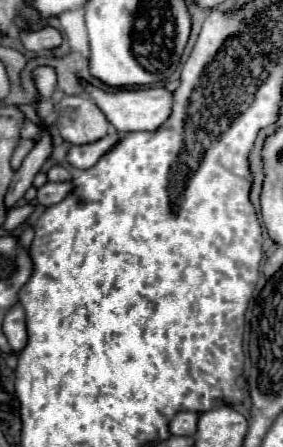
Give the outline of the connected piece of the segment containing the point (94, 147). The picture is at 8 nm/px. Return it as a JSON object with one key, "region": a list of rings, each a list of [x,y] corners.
{"region":[[[112,131],[110,135],[106,135],[104,139],[96,141],[96,143],[88,143],[88,145],[78,145],[78,147],[72,147],[68,151],[68,161],[72,167],[76,169],[90,169],[92,165],[98,163],[98,159],[108,153],[110,149],[114,149],[118,143],[120,143],[122,135]]]}

